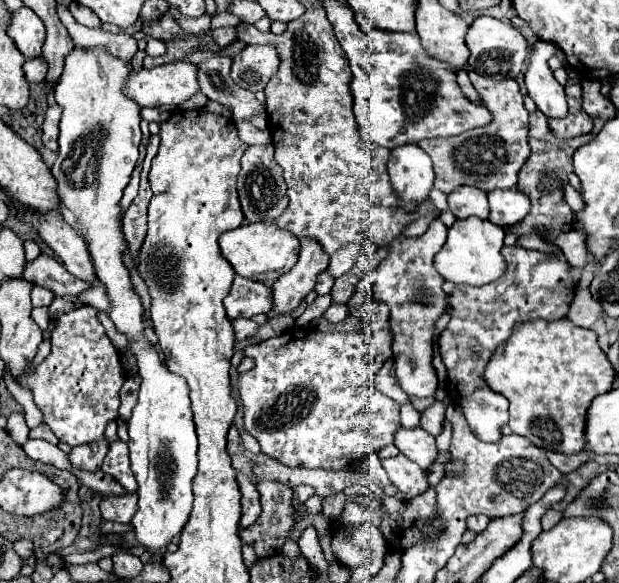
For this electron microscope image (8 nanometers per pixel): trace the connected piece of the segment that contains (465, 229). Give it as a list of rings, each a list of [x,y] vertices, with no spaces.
[[[466,218],[466,220],[456,220],[448,228],[448,240],[444,248],[436,254],[434,266],[436,270],[450,282],[456,284],[472,284],[472,286],[482,286],[488,284],[504,274],[504,258],[500,254],[504,246],[504,228],[498,228],[496,224],[490,224],[490,220],[482,218]]]

